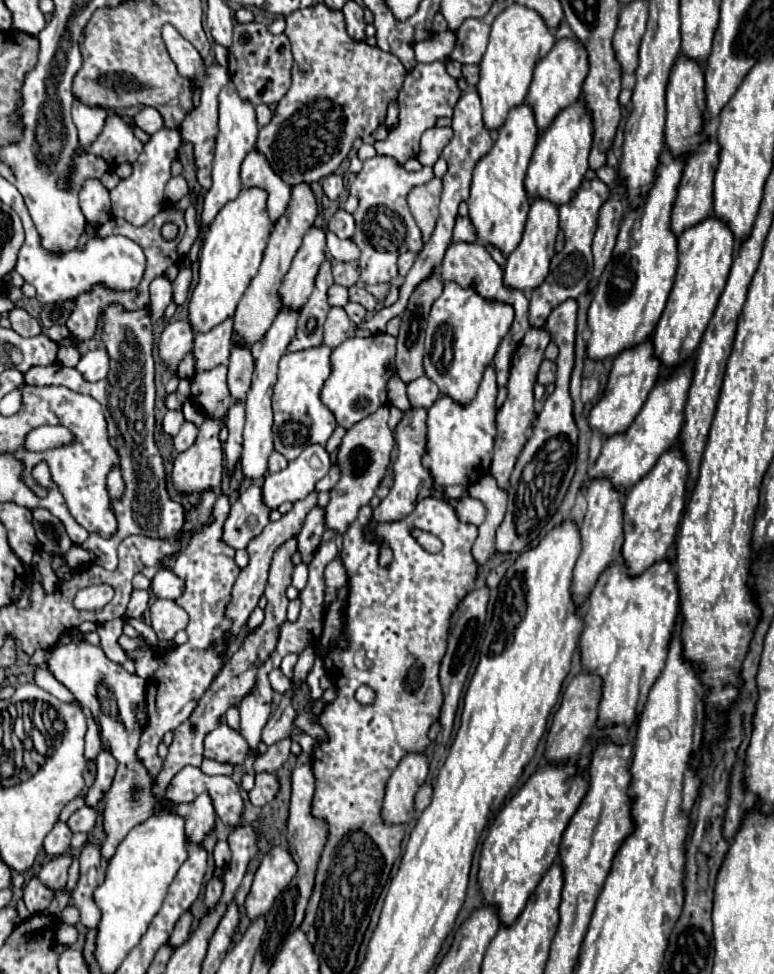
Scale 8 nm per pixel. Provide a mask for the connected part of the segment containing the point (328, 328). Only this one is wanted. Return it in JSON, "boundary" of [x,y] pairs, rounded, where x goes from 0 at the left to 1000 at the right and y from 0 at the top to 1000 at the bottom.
{"boundary":[[[429,315],[419,332],[419,354],[429,358],[437,356],[442,350],[447,350],[452,336],[455,336],[455,330],[450,328],[447,319],[442,315]]]}

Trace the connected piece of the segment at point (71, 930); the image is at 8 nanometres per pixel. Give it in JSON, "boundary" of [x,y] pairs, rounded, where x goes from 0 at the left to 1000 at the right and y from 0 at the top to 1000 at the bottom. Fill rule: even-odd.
{"boundary":[[[75,946],[72,966],[75,968],[83,968],[83,970],[96,970],[101,966],[101,954],[96,950],[85,950],[85,948]]]}

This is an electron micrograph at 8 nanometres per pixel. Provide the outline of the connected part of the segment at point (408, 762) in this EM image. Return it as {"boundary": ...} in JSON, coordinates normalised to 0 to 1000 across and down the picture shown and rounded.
{"boundary":[[[527,773],[499,806],[499,818],[494,829],[494,839],[499,845],[530,845],[535,837],[535,816],[540,808],[550,802],[553,773]]]}

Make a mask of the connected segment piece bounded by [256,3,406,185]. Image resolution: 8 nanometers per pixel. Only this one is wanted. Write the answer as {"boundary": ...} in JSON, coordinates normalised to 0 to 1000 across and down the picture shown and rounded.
{"boundary":[[[419,3],[372,15],[367,34],[372,36],[380,54],[377,89],[362,102],[351,124],[336,132],[331,151],[336,157],[344,159],[351,174],[372,190],[382,190],[388,186],[408,188],[411,184],[432,178],[439,171],[439,167],[450,161],[457,143],[481,139],[491,128],[496,128],[501,106],[512,102],[522,85],[525,71],[506,54],[496,54],[488,48],[460,44],[447,38],[450,34],[444,28],[442,11],[429,11]]]}

